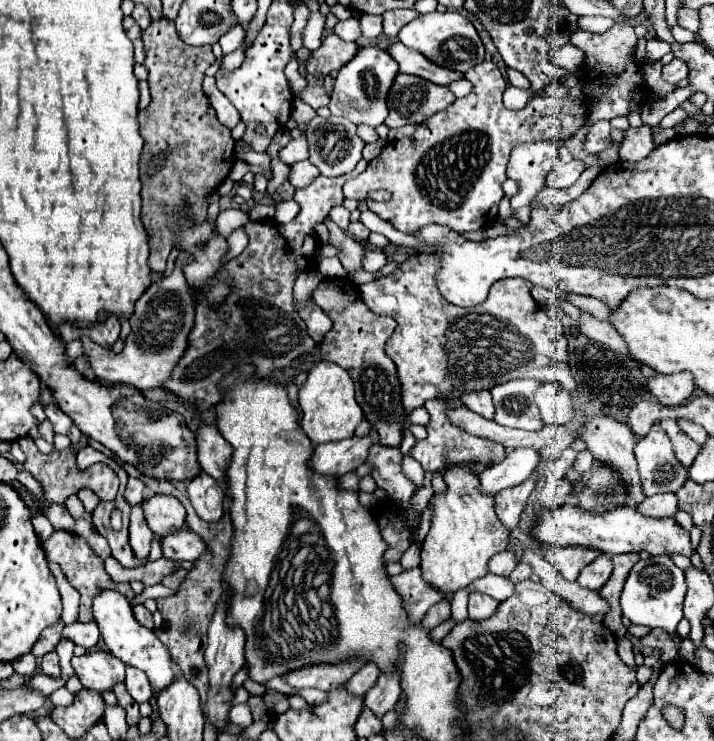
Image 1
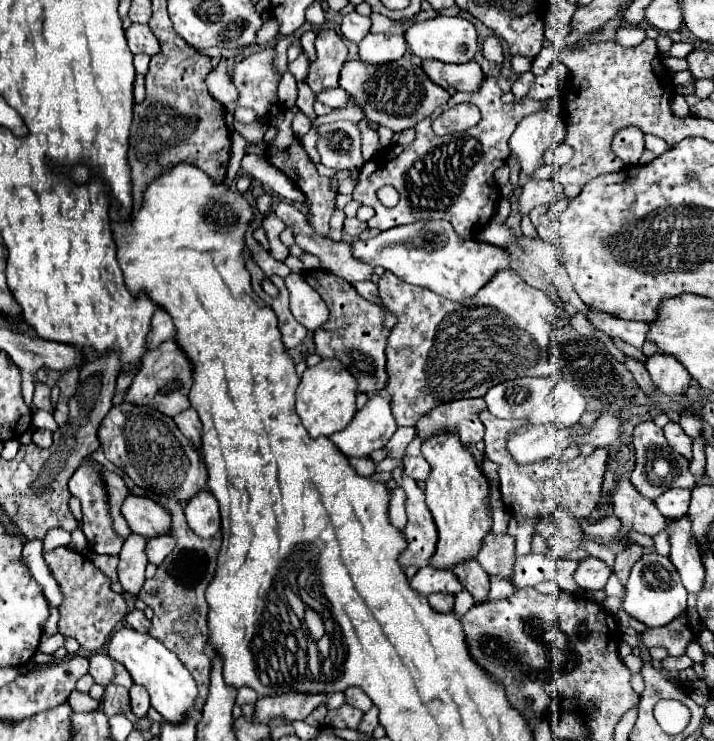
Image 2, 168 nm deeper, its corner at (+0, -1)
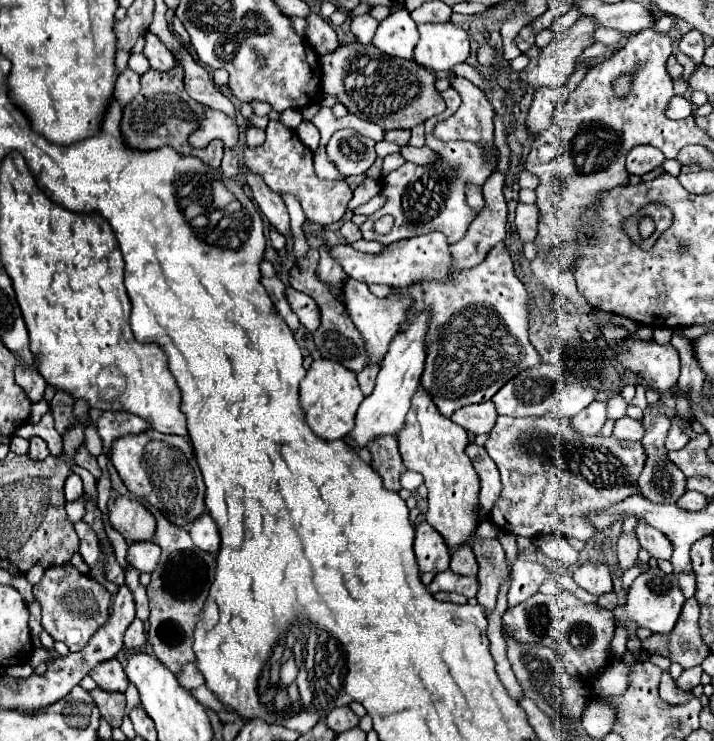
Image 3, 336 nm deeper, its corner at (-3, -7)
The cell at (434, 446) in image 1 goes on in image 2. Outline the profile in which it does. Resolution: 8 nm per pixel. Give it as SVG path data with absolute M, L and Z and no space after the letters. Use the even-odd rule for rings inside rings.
M477 398L475 402L471 400L455 400L455 402L445 402L429 410L429 414L421 416L417 422L417 436L421 440L427 440L435 434L451 432L457 434L461 444L465 448L475 446L477 442L483 440L483 424L479 420L479 412L485 408L485 400Z

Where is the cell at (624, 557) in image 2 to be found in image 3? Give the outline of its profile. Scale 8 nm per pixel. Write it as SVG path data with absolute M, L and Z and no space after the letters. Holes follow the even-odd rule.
M622 532L622 536L618 538L618 560L620 560L620 568L628 570L634 566L634 562L638 560L638 552L640 552L640 544L636 540L634 532Z

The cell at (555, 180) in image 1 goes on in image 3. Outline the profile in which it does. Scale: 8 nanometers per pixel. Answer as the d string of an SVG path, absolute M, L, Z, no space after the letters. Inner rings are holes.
M518 204L516 208L516 230L520 236L520 242L532 242L536 238L536 226L538 226L538 208L536 204Z

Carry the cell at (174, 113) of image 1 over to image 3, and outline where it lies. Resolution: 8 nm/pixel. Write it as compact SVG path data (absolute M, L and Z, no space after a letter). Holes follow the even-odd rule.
M176 64L174 70L170 72L158 72L158 70L148 70L140 78L140 92L134 96L132 102L124 106L124 116L122 116L122 134L126 138L126 144L130 148L138 150L156 150L162 146L172 146L180 154L190 154L198 156L204 160L204 164L218 168L222 162L222 152L224 144L222 140L212 140L206 148L196 150L188 144L188 136L192 130L198 128L200 120L204 118L204 106L192 100L186 90L184 90L184 74L182 66Z

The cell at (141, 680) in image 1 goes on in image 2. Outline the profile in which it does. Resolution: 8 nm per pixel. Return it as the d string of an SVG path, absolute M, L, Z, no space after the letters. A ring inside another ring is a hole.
M137 684L131 686L131 708L139 718L143 714L147 714L147 710L149 710L149 694L145 694L143 686L137 686Z

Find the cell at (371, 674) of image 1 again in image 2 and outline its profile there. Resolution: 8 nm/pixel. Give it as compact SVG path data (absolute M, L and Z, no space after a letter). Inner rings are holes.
M349 688L349 690L345 690L343 694L345 694L345 702L347 702L347 704L351 704L351 706L363 710L363 712L367 712L367 710L371 708L371 704L373 704L373 702L369 700L369 696L367 696L361 688Z

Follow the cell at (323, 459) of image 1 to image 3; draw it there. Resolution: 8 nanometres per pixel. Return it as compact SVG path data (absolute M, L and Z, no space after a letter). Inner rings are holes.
M420 310L416 316L410 318L406 328L402 328L388 350L388 356L382 362L382 368L376 378L376 386L370 396L364 398L364 402L358 408L356 414L356 428L348 434L356 440L358 446L366 446L370 440L390 434L396 436L396 432L404 426L406 412L410 408L410 400L416 392L416 386L420 384L420 376L424 370L424 356L426 356L426 332L430 324L430 310Z

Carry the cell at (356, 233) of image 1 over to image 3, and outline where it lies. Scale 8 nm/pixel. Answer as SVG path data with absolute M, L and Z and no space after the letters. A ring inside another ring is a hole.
M346 220L346 222L342 224L340 232L342 232L342 236L344 236L344 240L346 240L348 244L352 244L352 242L356 242L356 240L360 240L360 238L362 238L360 228L358 228L352 220Z

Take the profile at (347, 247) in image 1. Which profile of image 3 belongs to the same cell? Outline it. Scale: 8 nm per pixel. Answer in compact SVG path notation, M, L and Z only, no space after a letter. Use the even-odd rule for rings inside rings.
M270 120L266 128L266 142L262 146L244 148L244 164L248 170L260 174L272 192L296 196L306 218L316 224L326 226L338 222L344 216L348 202L352 200L352 190L348 188L346 182L328 182L328 180L320 180L314 174L312 152L300 142L294 130L286 128L278 120Z

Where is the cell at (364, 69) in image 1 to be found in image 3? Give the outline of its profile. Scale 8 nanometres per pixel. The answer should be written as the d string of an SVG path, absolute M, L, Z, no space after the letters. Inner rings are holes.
M396 10L392 16L380 22L376 36L372 40L382 52L398 58L412 58L412 50L418 42L416 22L410 18L408 10Z

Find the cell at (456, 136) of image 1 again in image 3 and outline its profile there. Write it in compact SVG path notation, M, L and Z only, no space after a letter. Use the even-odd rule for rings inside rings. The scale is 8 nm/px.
M454 88L444 90L442 98L446 102L446 110L426 120L426 146L436 150L440 154L440 160L430 166L416 166L412 162L404 162L398 170L394 170L390 176L384 178L384 194L388 202L378 212L370 214L366 222L360 226L364 240L378 240L382 244L392 244L404 238L412 238L412 236L438 230L438 232L444 232L448 242L452 244L464 238L470 222L476 218L476 212L468 210L468 204L466 204L466 194L464 194L466 182L464 180L484 182L494 172L494 164L490 164L490 160L486 158L488 154L472 142L458 142L458 140L442 142L434 136L434 126L452 116L460 106L460 96ZM384 214L394 216L394 228L390 234L378 236L372 232L372 224Z

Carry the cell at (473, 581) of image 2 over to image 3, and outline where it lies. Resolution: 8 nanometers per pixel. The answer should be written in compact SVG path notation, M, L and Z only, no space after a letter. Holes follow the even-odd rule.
M462 544L460 548L452 550L450 570L458 572L458 574L464 574L464 576L476 576L478 574L478 562L476 562L474 552L468 544Z

